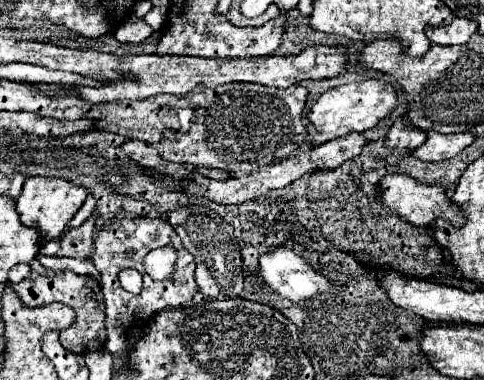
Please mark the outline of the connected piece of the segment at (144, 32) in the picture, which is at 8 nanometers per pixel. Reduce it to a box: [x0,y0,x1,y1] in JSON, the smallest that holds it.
[115,16,153,42]

